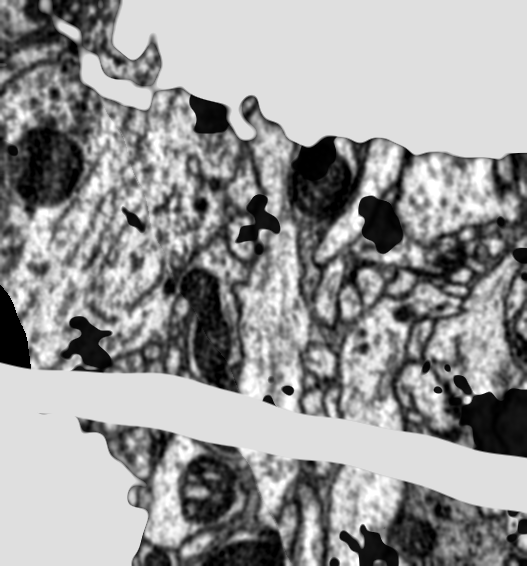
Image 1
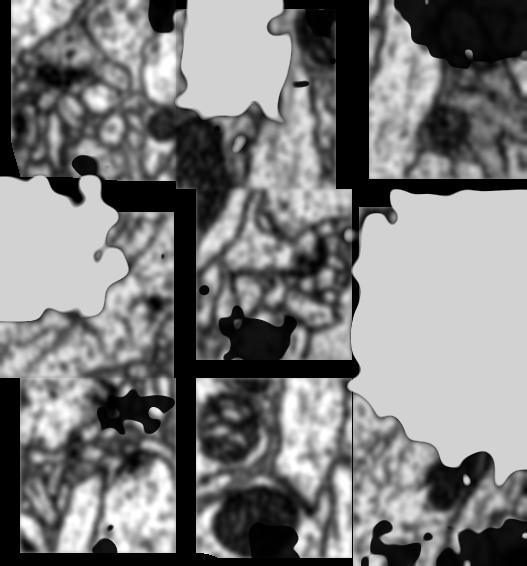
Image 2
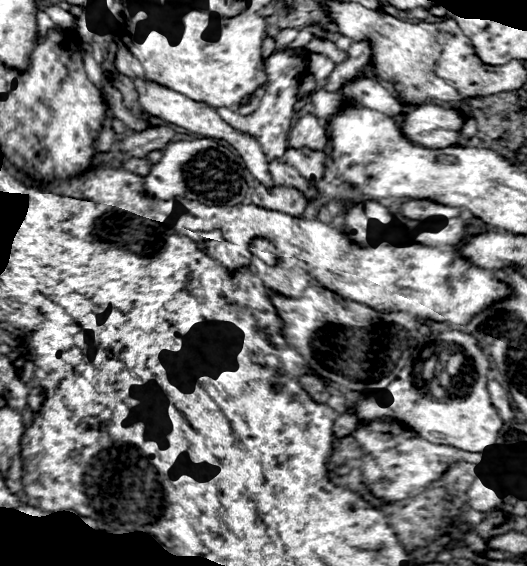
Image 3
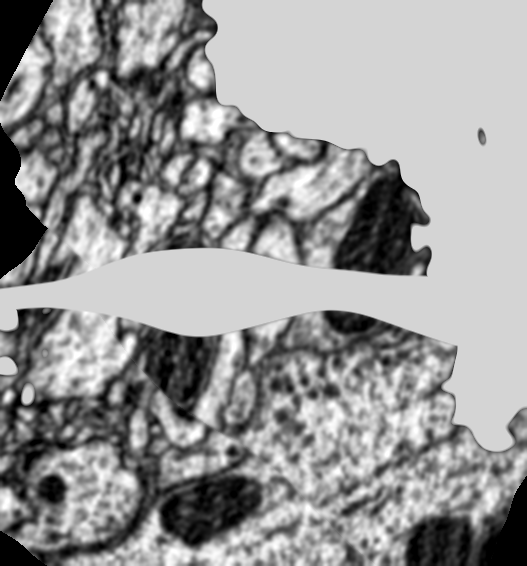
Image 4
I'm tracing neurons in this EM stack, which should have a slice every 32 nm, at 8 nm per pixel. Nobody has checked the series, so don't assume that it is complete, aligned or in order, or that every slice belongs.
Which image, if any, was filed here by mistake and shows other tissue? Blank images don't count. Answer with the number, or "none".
none

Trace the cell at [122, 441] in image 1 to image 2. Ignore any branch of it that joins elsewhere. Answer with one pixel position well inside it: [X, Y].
[121, 26]

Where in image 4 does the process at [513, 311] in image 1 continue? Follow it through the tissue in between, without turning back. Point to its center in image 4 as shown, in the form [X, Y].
[83, 101]

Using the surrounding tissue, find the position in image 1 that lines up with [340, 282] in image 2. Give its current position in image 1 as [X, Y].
[473, 280]

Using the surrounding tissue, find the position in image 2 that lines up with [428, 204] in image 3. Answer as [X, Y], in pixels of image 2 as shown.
[378, 43]

